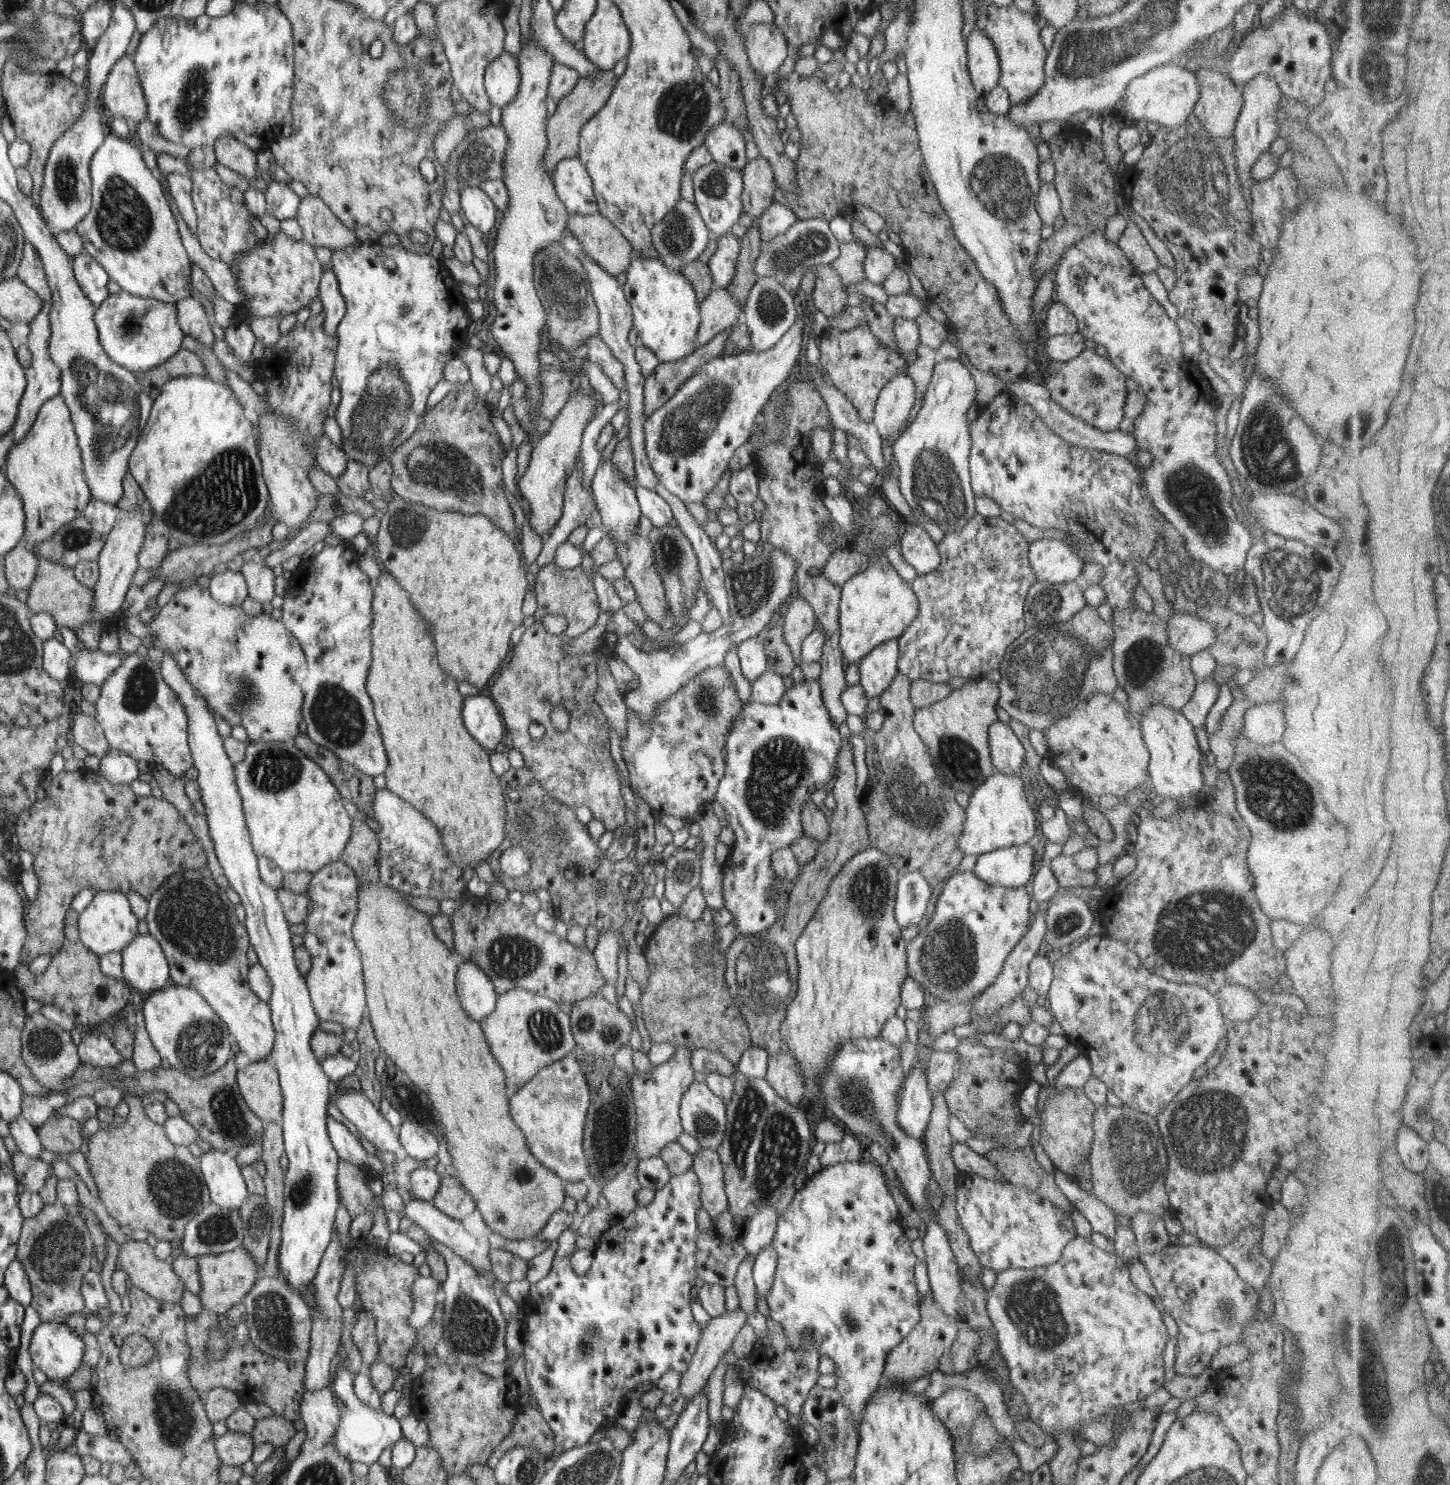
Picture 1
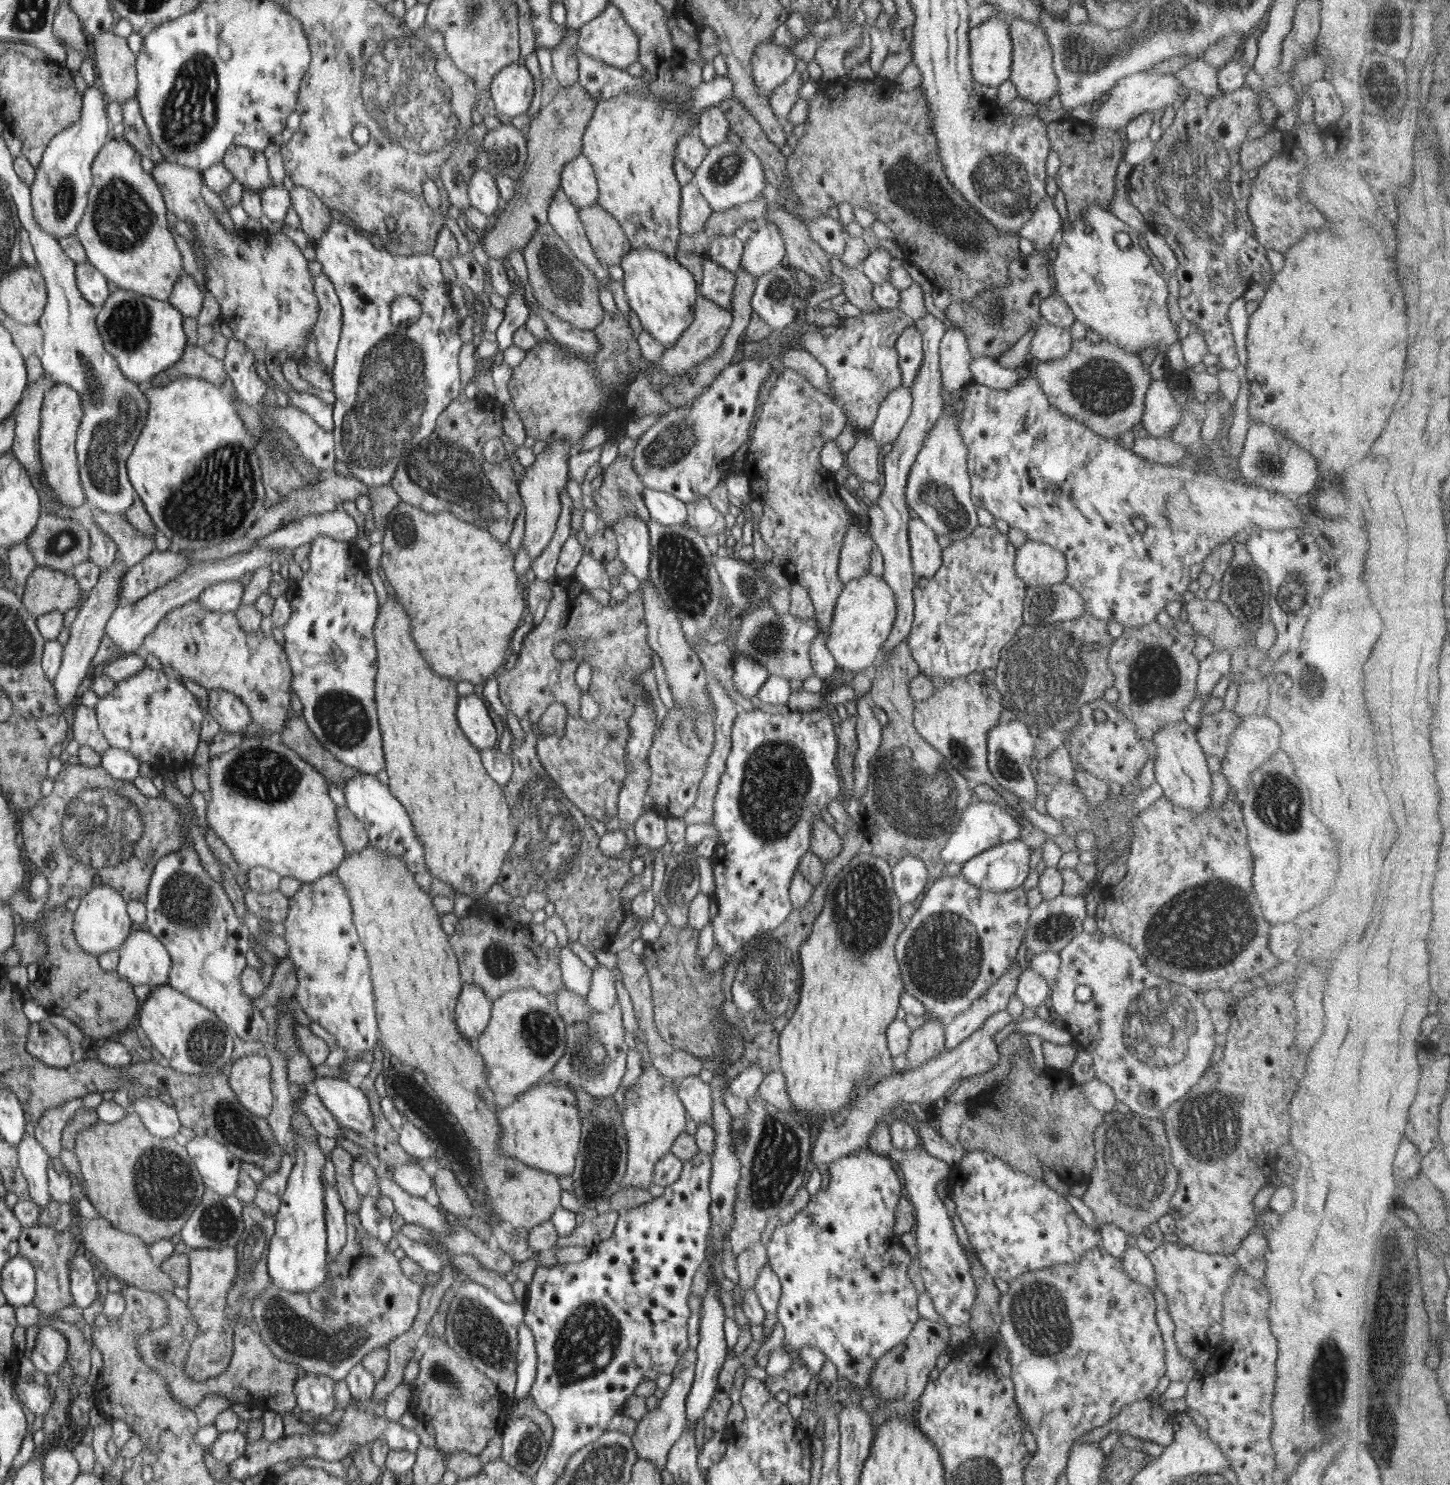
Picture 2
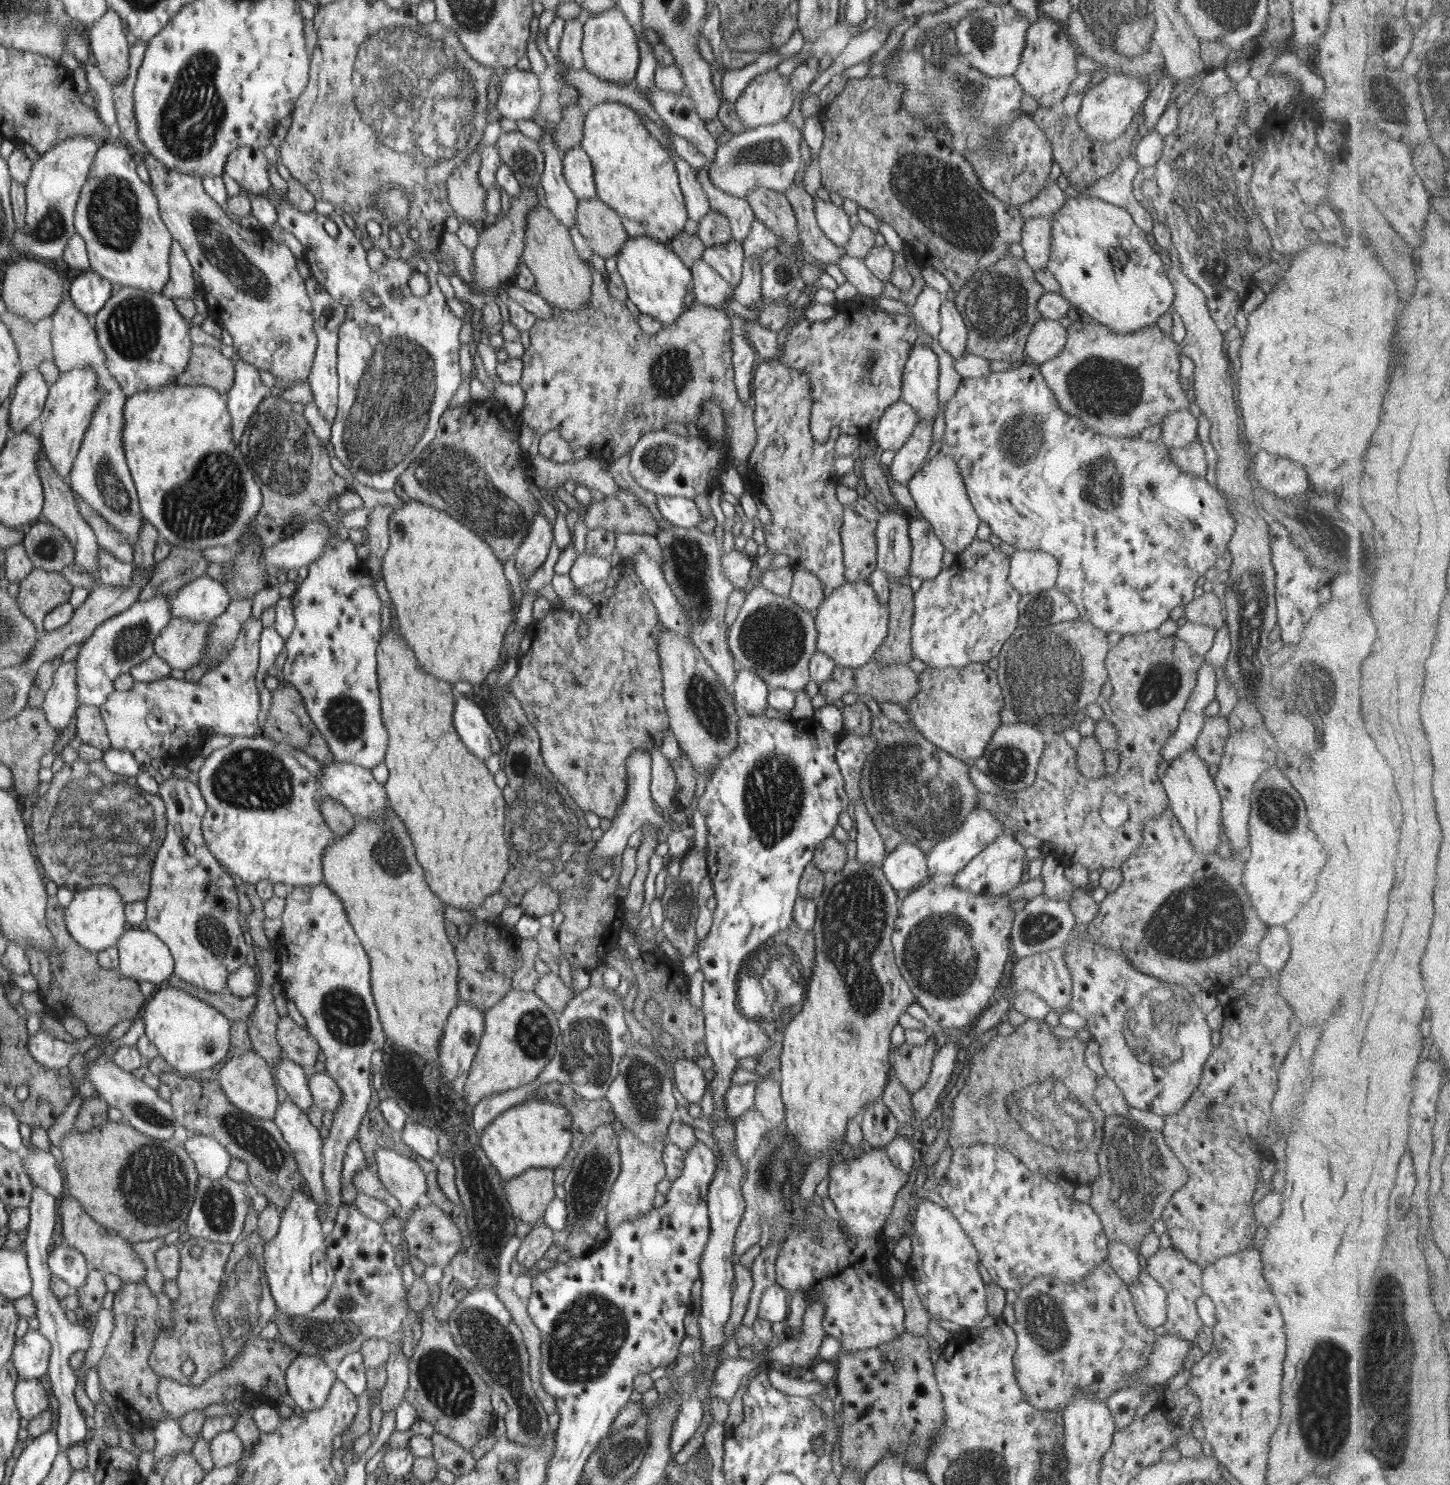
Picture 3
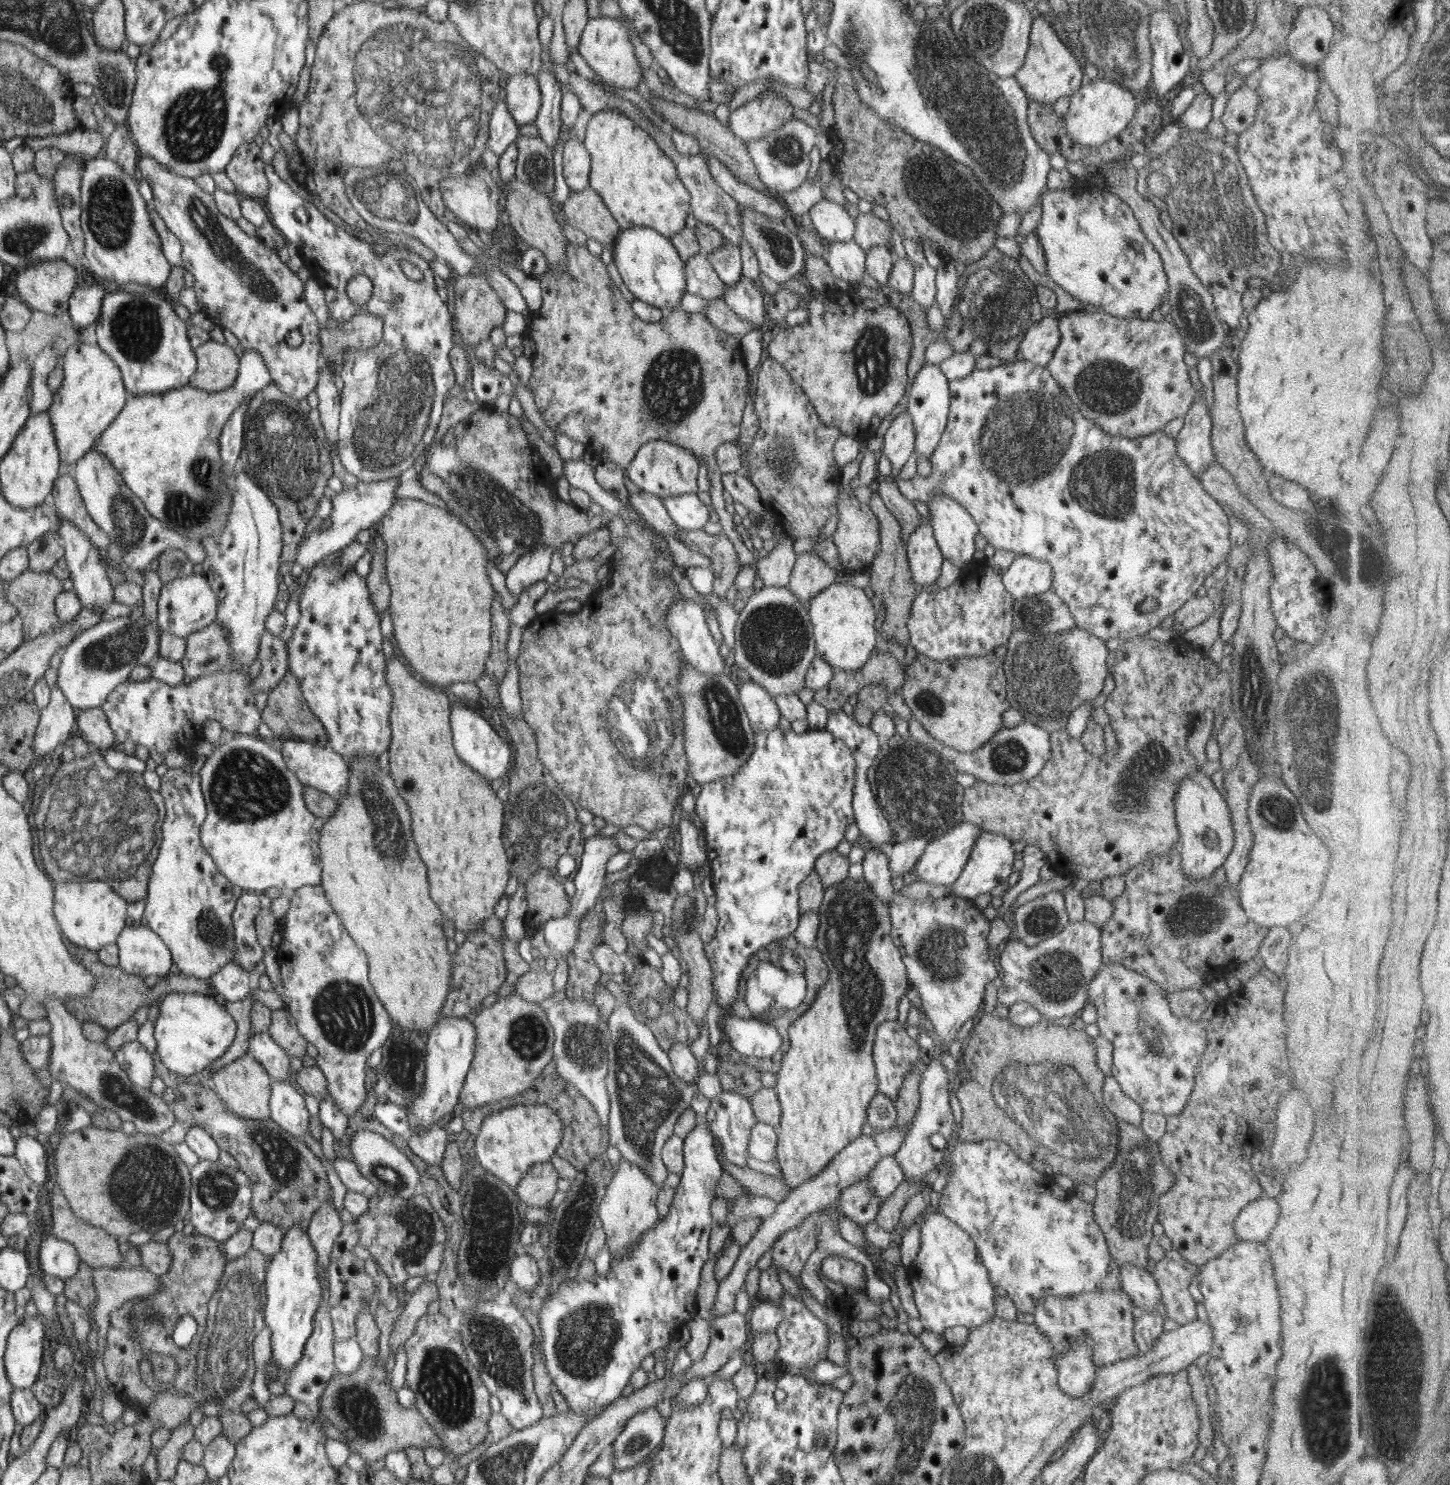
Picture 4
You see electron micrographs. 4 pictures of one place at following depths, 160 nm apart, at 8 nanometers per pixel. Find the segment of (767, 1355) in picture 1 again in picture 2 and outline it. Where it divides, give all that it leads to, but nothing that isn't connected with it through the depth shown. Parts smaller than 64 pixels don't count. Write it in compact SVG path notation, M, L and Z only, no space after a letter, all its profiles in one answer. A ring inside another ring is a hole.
M804 1361L790 1364L789 1369L782 1375L768 1374L764 1382L770 1393L776 1394L786 1390L790 1396L800 1397L810 1384L812 1373Z

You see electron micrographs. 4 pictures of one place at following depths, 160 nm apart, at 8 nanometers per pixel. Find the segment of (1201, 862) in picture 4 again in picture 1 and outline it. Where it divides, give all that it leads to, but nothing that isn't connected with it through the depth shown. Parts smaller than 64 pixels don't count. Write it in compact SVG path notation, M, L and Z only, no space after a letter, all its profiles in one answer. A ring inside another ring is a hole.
M1153 704L1143 712L1140 721L1142 738L1150 753L1147 769L1154 794L1161 798L1178 799L1202 790L1205 785L1200 765L1201 749L1194 725L1184 713L1165 704Z

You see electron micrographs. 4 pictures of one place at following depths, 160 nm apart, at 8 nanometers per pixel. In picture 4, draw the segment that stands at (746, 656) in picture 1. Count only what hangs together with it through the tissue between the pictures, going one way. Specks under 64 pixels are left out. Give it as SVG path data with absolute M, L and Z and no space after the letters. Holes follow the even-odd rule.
M747 680L739 687L739 697L753 729L774 730L781 712L775 698L760 684Z

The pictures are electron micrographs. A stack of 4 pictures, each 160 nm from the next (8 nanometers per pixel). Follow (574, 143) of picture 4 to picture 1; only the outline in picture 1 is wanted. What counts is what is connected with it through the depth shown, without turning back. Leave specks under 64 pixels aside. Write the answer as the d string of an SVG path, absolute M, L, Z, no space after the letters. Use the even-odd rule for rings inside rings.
M578 156L558 162L552 181L569 216L599 212L593 180Z

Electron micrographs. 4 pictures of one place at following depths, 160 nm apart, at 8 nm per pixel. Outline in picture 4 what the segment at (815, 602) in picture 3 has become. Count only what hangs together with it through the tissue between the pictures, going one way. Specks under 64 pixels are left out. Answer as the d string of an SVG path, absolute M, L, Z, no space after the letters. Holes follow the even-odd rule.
M812 551L797 555L787 587L797 598L808 603L836 580L837 572Z

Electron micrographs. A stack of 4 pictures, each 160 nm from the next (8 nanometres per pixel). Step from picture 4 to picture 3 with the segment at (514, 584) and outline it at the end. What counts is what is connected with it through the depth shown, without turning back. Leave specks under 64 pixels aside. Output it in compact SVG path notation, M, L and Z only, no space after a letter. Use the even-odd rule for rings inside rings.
M542 508L533 517L532 526L516 550L515 567L520 577L530 578L545 563L555 538Z

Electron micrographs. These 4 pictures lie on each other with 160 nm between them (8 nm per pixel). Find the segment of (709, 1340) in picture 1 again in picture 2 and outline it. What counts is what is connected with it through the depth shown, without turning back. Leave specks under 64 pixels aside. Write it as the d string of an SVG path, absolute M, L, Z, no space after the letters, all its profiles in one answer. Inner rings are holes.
M693 1351L682 1354L682 1358L671 1373L673 1380L663 1398L657 1402L657 1408L648 1410L638 1423L635 1434L630 1437L639 1458L653 1462L657 1468L665 1468L669 1450L686 1430L687 1398L694 1380L697 1358L696 1352Z

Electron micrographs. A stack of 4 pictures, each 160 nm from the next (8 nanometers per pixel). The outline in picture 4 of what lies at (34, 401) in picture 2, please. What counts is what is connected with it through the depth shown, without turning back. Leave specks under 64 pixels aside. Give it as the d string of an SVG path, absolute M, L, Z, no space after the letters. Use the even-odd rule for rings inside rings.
M61 518L61 527L58 534L61 536L65 548L64 560L70 571L69 579L73 582L73 588L78 595L83 607L93 608L93 610L104 610L109 605L115 603L114 591L110 583L110 577L100 563L98 557L98 548L92 544L92 541L77 527Z

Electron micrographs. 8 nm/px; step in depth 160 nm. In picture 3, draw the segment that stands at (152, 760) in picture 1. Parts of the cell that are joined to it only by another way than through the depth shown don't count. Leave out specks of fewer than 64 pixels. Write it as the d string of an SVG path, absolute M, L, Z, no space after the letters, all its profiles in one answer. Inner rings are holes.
M251 616L244 621L238 640L235 641L229 655L219 668L210 669L195 682L166 676L154 682L134 682L130 689L110 693L107 701L100 707L113 748L132 752L145 750L152 759L183 764L195 754L196 748L203 738L200 732L206 732L204 728L212 728L213 733L232 737L256 736L258 712L260 712L260 694L256 698L256 666L258 666L260 632L262 632L260 620Z

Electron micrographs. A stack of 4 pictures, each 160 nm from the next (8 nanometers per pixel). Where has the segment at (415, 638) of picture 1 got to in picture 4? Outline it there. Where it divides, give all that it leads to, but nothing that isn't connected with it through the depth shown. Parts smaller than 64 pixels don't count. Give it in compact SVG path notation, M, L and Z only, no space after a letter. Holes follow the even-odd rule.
M394 654L391 659L388 659L387 681L393 696L389 718L391 722L389 771L392 778L396 778L396 786L400 786L400 794L404 794L404 800L408 802L408 806L412 806L412 830L416 830L416 842L420 842L420 854L424 854L424 862L428 862L428 878L432 878L432 898L436 898L440 910L443 910L444 914L447 914L448 918L454 921L454 926L458 930L469 934L477 929L482 929L480 928L481 924L487 918L494 915L494 907L502 896L505 896L504 892L506 892L506 886L508 886L506 884L509 880L508 858L506 858L504 844L502 844L502 824L504 824L504 808L502 806L505 806L505 804L502 804L502 800L498 800L496 794L490 790L488 780L480 775L478 771L472 770L472 767L468 766L459 757L457 752L454 752L453 732L450 732L451 720L448 720L448 714L450 714L450 700L448 700L448 696L442 694L442 692L436 692L430 686L426 686L424 682L420 682L402 662L398 662L398 657Z

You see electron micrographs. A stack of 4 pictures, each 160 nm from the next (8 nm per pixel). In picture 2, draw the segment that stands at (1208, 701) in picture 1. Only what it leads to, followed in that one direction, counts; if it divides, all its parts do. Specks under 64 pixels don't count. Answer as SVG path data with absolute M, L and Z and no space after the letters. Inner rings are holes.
M1212 650L1212 652L1199 662L1199 675L1197 676L1197 696L1199 699L1210 698L1212 689L1220 678L1231 674L1231 655L1228 651Z

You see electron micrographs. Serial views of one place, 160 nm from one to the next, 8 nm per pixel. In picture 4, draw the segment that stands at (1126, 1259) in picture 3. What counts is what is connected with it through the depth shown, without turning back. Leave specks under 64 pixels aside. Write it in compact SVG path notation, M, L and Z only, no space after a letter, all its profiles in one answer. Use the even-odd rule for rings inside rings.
M1133 1263L1123 1264L1120 1270L1121 1289L1132 1298L1136 1309L1148 1313L1164 1313L1162 1296L1150 1270L1138 1268Z

